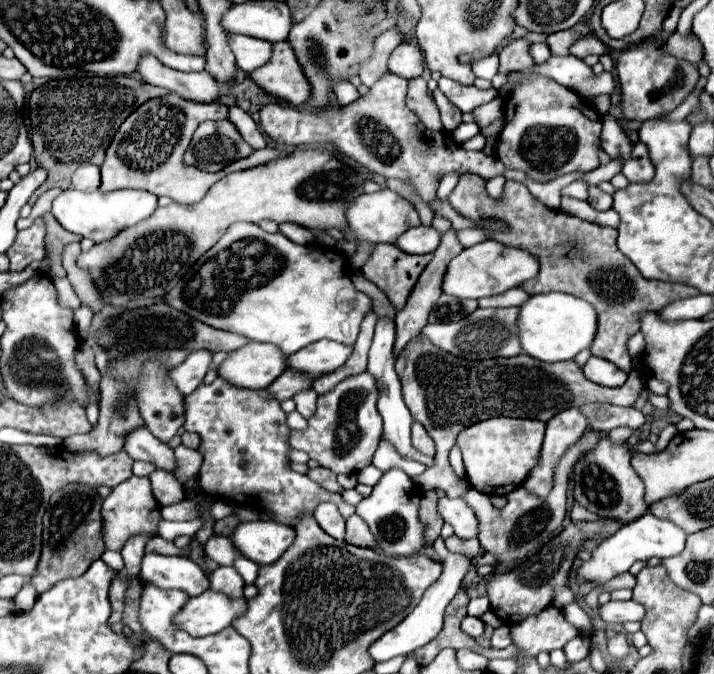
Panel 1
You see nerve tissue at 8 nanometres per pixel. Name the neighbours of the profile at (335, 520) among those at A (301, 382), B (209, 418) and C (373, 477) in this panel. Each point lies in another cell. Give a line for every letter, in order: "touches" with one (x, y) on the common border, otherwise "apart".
A: apart
B: touches (335, 504)
C: apart

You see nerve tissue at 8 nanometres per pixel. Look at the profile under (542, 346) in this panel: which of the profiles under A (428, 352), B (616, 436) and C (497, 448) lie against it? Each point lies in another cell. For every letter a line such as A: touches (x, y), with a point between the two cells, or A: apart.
A: touches (546, 362)
B: apart
C: apart

